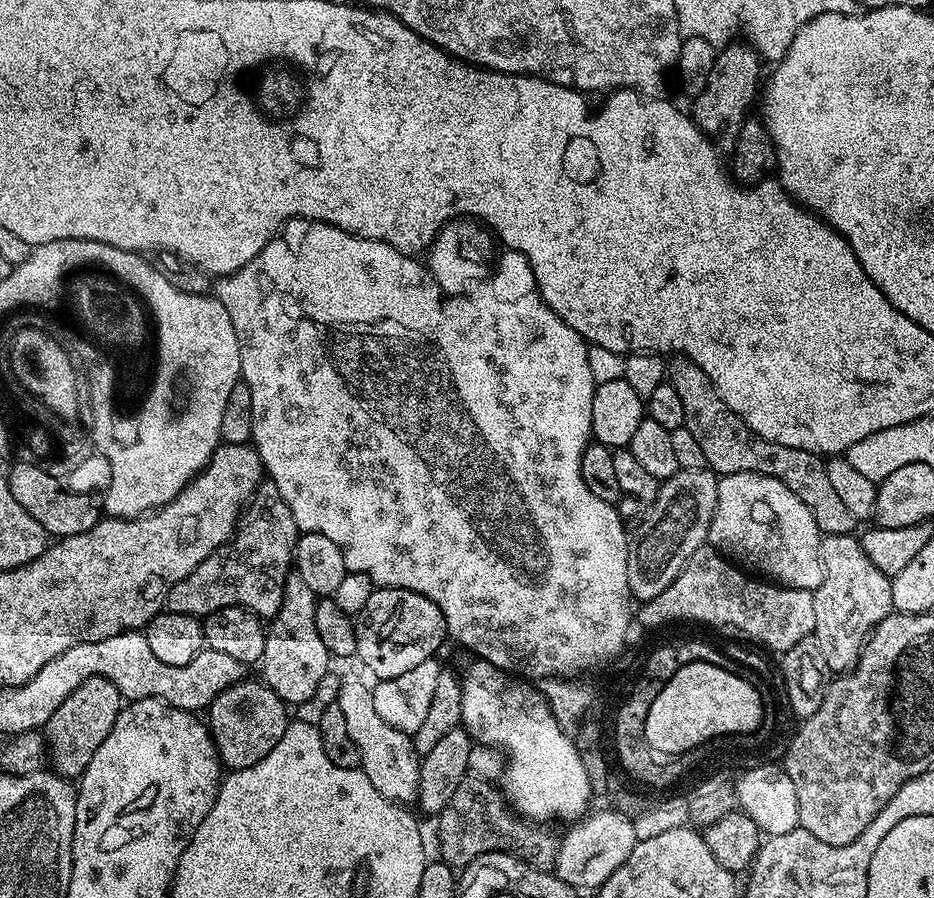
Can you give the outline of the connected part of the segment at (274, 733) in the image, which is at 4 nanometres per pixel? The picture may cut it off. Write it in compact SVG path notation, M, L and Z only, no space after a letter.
M256 678L242 679L219 692L206 709L206 723L208 731L212 733L221 765L237 772L262 762L262 758L266 758L266 754L270 754L270 750L278 746L278 738L286 734L286 726L290 723L287 711L289 709L278 698L278 694L274 694L274 690L270 690L267 684Z

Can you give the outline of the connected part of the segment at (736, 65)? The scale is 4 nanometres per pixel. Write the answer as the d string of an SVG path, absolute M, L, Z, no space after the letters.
M729 42L717 51L716 61L710 70L710 78L706 78L706 86L695 93L696 100L690 107L692 121L704 131L704 135L716 145L717 149L730 150L736 145L738 134L745 120L749 119L748 107L752 99L757 99L760 80L760 64L762 57L751 43L736 44Z

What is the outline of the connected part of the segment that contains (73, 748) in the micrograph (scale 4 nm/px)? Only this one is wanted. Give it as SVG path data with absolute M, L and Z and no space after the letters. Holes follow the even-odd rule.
M91 676L50 714L50 722L42 729L48 745L47 759L56 775L72 778L86 766L90 766L90 758L94 758L94 750L106 742L106 734L114 726L122 707L122 697L118 686L101 676ZM80 756L80 760L79 760Z

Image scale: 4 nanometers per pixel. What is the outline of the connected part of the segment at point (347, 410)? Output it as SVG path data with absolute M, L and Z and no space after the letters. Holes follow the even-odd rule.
M297 218L297 219L294 219L294 220L290 220L290 221L287 221L287 223L285 223L285 224L284 224L284 225L283 225L283 227L281 227L281 229L280 229L280 231L279 231L279 233L278 233L278 234L277 234L277 235L275 235L275 236L273 236L273 237L272 237L272 240L271 240L271 242L269 242L269 244L268 244L268 245L267 245L267 246L265 246L265 247L264 247L264 248L263 248L263 250L262 250L262 251L261 251L261 252L260 252L260 254L259 254L259 255L258 255L258 256L255 256L255 258L254 258L254 259L252 259L252 260L251 260L251 261L250 261L250 262L246 262L246 266L242 266L242 267L241 267L241 268L239 268L239 270L238 270L238 271L236 271L236 272L231 272L231 273L230 273L230 275L228 275L228 276L225 276L225 277L223 277L223 278L220 278L220 279L217 279L217 280L216 280L216 281L215 281L215 284L214 284L214 295L215 295L215 297L216 297L216 299L218 299L218 300L220 300L220 301L221 301L221 302L222 302L222 306L226 306L226 314L230 314L230 322L234 322L234 334L238 334L238 346L239 346L239 347L240 347L240 375L241 375L241 377L242 377L242 383L243 383L243 384L244 384L244 385L245 385L245 386L247 386L247 387L248 387L248 389L249 389L249 390L250 390L250 402L251 402L251 403L252 403L252 439L251 439L251 443L252 443L252 444L253 444L253 445L254 445L254 447L255 447L255 449L256 449L256 453L257 453L257 454L258 454L258 455L259 455L259 456L260 456L260 463L261 463L261 465L262 465L262 468L263 468L263 471L264 471L264 472L265 472L265 473L266 473L266 476L267 476L267 479L268 479L268 480L269 480L269 481L270 481L270 482L271 482L271 484L273 484L273 486L275 486L275 488L276 488L276 489L277 489L277 490L278 490L278 494L279 494L279 495L280 495L280 497L281 497L281 498L283 498L283 500L284 500L284 501L285 501L285 502L286 502L286 506L290 506L290 514L294 514L294 522L295 522L295 523L296 523L296 527L297 527L297 529L299 529L299 531L300 531L300 532L301 532L301 533L305 533L305 532L313 532L313 533L314 533L314 534L323 534L323 536L324 536L324 537L326 537L326 538L330 538L330 542L334 542L334 546L338 546L338 550L342 550L342 558L343 558L343 559L344 559L344 561L345 561L345 562L346 562L346 566L347 566L347 567L348 567L348 571L350 571L350 572L367 572L367 573L368 573L368 576L369 576L369 577L370 577L370 579L371 579L371 580L372 580L372 582L373 582L373 585L376 585L376 586L379 586L379 587L381 587L381 588L405 588L405 589L406 589L406 590L414 590L414 591L415 591L415 592L417 592L417 593L418 593L418 594L422 594L422 595L423 595L423 596L425 596L425 597L426 597L426 598L430 598L430 602L434 602L434 606L438 606L438 610L442 610L442 618L446 618L446 626L447 626L447 627L448 627L448 635L449 635L449 637L451 637L451 639L452 639L452 640L453 640L453 641L454 641L454 640L455 640L455 639L456 639L456 640L457 640L457 642L458 642L458 643L460 643L460 644L461 644L461 646L462 646L462 647L464 647L464 648L469 648L469 650L470 650L470 651L472 651L472 652L473 652L473 653L472 653L472 654L471 654L471 655L472 655L472 656L473 656L473 657L476 657L476 658L479 658L479 659L482 659L482 660L485 660L485 661L486 661L486 662L490 662L490 663L491 663L491 664L493 664L493 665L494 665L494 666L498 666L498 667L499 667L499 668L500 668L500 669L501 669L501 670L503 670L503 671L504 671L504 672L511 672L511 673L513 673L513 674L515 674L515 675L516 675L516 676L517 676L517 677L520 677L520 678L532 678L532 677L528 677L528 676L536 676L536 677L535 677L535 678L543 678L543 677L563 677L563 678L572 678L572 677L575 677L575 676L576 676L576 675L577 675L577 674L584 674L584 673L587 673L587 672L588 672L588 671L589 671L589 670L592 670L592 669L588 669L588 668L592 668L592 667L594 667L594 666L595 666L595 664L600 664L600 663L602 663L602 662L603 662L603 660L608 660L608 659L610 659L610 658L611 658L611 656L616 656L616 655L618 655L618 654L619 654L619 652L620 652L620 651L622 651L622 650L623 650L623 648L624 648L624 639L626 639L626 638L627 638L627 636L628 636L628 627L630 627L630 626L631 626L631 627L633 627L633 624L634 624L634 597L633 597L633 594L632 594L632 592L631 592L631 591L630 591L630 590L629 590L629 588L628 588L628 541L629 541L629 539L630 539L630 536L629 536L629 533L628 533L628 532L627 532L627 531L626 531L626 532L625 532L625 533L624 533L624 524L626 524L626 520L625 520L625 517L623 517L623 516L621 516L621 515L620 515L620 509L619 509L619 507L617 507L617 505L614 505L614 504L607 504L607 503L606 503L606 502L602 502L602 498L594 498L594 494L590 494L590 490L586 490L586 482L582 482L582 450L586 450L586 446L587 446L587 445L588 445L588 444L589 444L589 442L590 442L590 437L591 437L591 435L592 435L592 423L591 423L591 422L590 422L590 414L591 414L591 413L592 413L592 399L593 399L593 398L594 398L594 394L595 394L595 393L596 393L596 386L597 386L597 383L596 383L596 380L595 380L595 378L594 378L594 377L593 377L593 376L592 376L592 375L591 375L591 374L590 374L590 366L589 366L589 365L588 365L588 349L589 349L589 345L588 345L588 344L587 344L587 343L586 343L586 341L585 341L585 340L584 340L584 339L583 339L583 338L581 338L581 337L580 337L580 336L579 336L579 335L578 335L578 333L577 333L577 332L575 332L575 330L573 330L573 329L572 329L572 328L571 328L571 327L570 327L570 326L566 326L566 325L565 325L565 324L564 324L564 323L563 323L563 322L562 322L562 318L558 318L558 314L554 314L554 310L550 310L550 306L546 306L546 305L545 305L545 304L544 304L544 302L543 302L543 300L541 300L541 299L540 299L540 297L539 297L539 295L534 295L534 296L527 296L527 298L526 298L526 299L525 299L525 300L520 300L520 304L516 304L516 308L512 308L512 312L504 312L504 320L496 320L496 321L493 321L493 320L476 320L476 321L472 321L472 320L447 320L447 319L446 319L446 313L445 313L445 312L443 312L443 310L442 310L442 305L441 305L441 299L439 299L439 298L436 298L436 297L434 297L434 296L432 296L432 292L431 292L431 288L430 288L430 286L428 286L428 285L426 285L426 284L424 284L424 281L423 281L423 280L421 280L421 278L420 278L420 275L419 275L419 273L417 273L417 272L416 272L416 271L415 271L415 270L414 270L414 269L412 269L412 268L411 268L411 266L410 266L410 264L409 264L409 263L408 263L408 262L402 262L402 264L388 264L388 256L389 256L389 257L390 257L390 249L389 249L389 246L388 246L388 244L386 244L386 243L384 243L384 242L378 242L378 241L377 241L377 240L367 240L367 239L366 239L366 238L362 238L362 237L361 237L361 236L355 236L355 235L354 235L354 234L350 234L350 233L349 233L349 232L344 232L344 231L343 231L343 230L341 230L341 228L336 228L336 227L335 227L335 226L333 226L333 224L323 224L323 222L321 222L321 221L320 221L320 220L301 220L301 219L299 219L299 218ZM416 352L424 352L424 353L425 353L425 354L434 354L434 355L435 355L435 356L436 356L436 358L437 358L437 366L436 366L436 367L435 367L435 366L433 366L433 365L432 365L432 364L416 364Z

